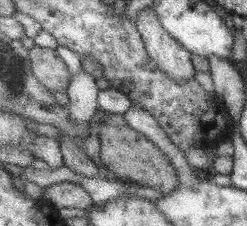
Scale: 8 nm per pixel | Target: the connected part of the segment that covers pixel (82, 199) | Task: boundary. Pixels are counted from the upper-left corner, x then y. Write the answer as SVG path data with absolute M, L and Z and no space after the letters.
M59 182L45 187L43 197L51 203L55 208L89 208L93 201L91 197L84 191L84 188L76 183Z

